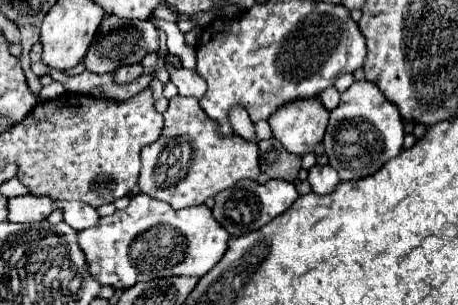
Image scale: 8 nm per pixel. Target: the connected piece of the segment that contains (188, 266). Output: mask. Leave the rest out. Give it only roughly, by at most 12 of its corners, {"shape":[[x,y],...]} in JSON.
{"shape":[[145,193],[79,233],[115,289],[203,277],[229,233],[207,205]]}

